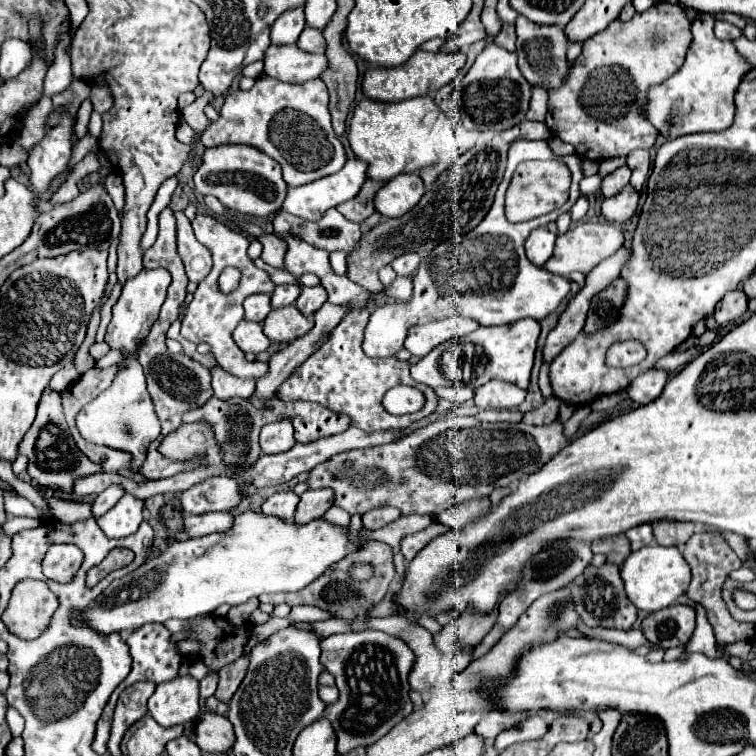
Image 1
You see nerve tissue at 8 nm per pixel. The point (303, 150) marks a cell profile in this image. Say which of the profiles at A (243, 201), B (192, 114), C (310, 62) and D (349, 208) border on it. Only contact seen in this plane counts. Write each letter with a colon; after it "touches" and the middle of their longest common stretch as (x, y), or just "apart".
A: touches (260, 150)
B: touches (204, 129)
C: touches (287, 81)
D: apart

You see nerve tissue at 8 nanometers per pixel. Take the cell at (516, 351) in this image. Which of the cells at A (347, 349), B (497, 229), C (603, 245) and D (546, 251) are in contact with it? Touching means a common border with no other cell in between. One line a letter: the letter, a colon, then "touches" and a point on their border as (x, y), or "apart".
A: touches (416, 381)
B: touches (511, 322)
C: apart
D: apart

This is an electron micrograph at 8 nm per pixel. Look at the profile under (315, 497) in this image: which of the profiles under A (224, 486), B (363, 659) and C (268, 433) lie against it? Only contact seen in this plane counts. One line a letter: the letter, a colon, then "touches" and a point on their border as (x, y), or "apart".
A: apart
B: apart
C: apart

